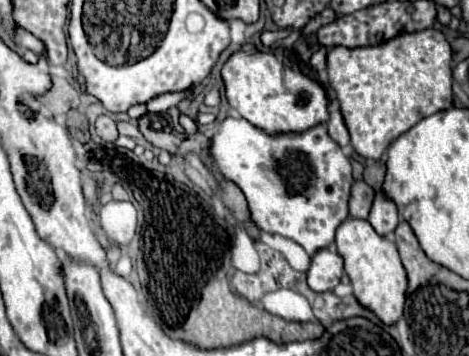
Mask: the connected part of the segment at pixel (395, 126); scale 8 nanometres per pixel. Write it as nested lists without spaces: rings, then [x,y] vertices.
[[[426,28],[376,46],[334,46],[326,54],[328,84],[336,92],[354,150],[378,160],[388,144],[420,118],[452,108],[452,50],[444,34]]]

